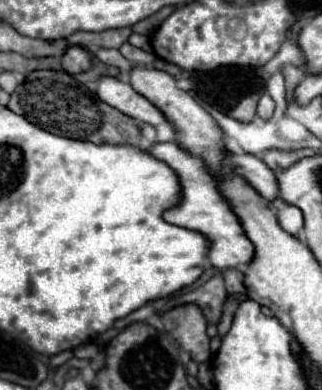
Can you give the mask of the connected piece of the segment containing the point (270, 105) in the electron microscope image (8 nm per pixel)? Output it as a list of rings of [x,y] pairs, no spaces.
[[[262,95],[260,101],[258,101],[258,117],[262,121],[268,121],[272,117],[272,113],[274,113],[274,101],[272,101],[272,97]]]

